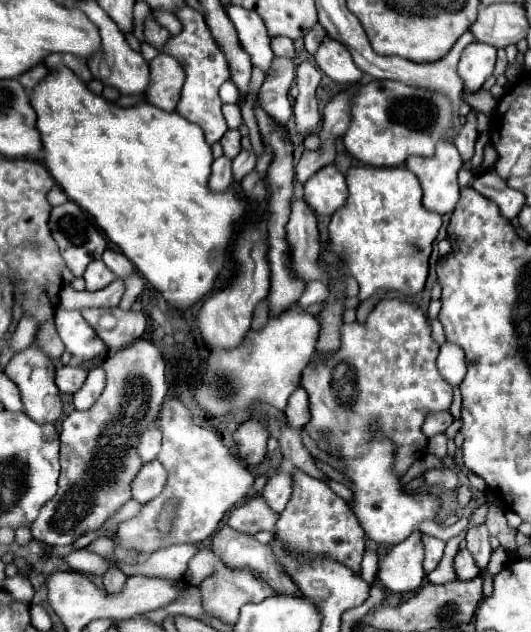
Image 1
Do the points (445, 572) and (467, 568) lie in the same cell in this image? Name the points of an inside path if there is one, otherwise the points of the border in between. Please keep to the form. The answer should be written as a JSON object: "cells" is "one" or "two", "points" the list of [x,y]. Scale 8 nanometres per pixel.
{"cells":"two","points":[[459,549],[459,552],[455,555],[453,565],[456,569],[456,574],[461,578],[461,581]]}

